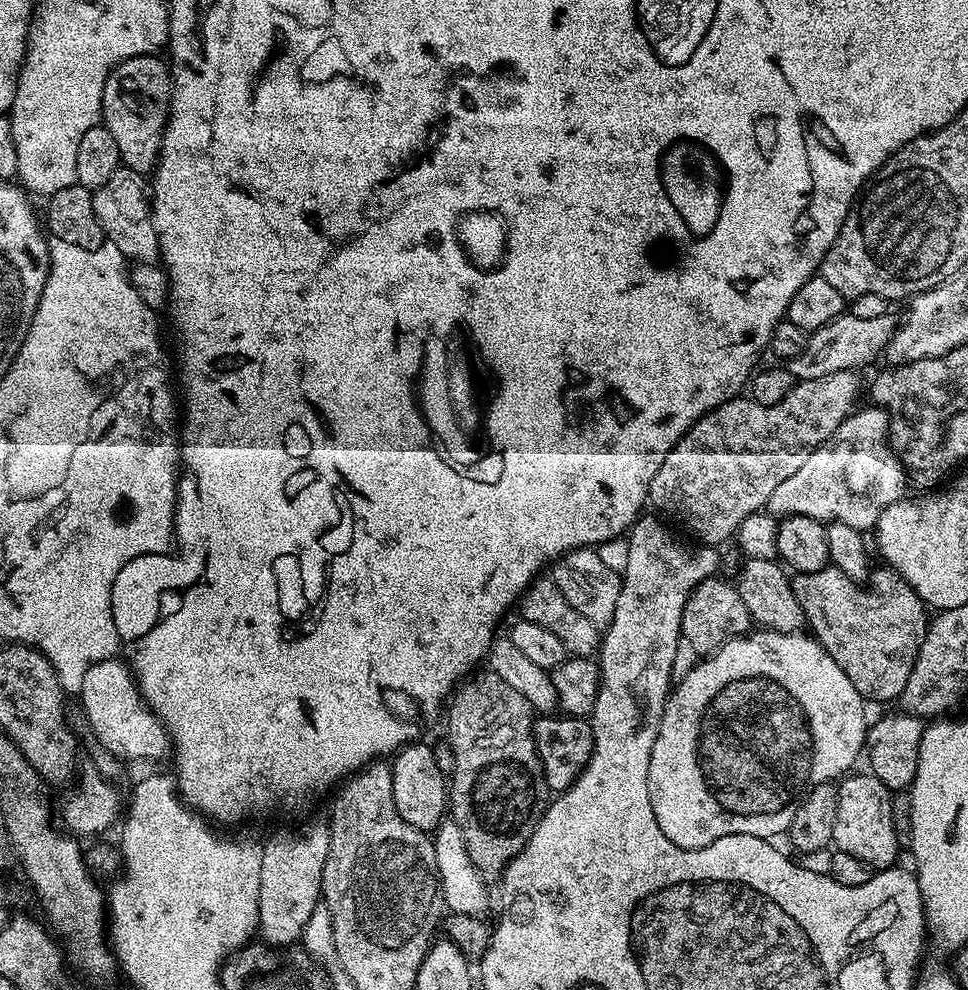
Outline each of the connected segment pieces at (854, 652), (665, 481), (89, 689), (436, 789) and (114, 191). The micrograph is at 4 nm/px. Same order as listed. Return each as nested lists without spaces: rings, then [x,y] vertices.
[[[831,566],[820,572],[801,572],[791,581],[811,635],[842,666],[854,690],[868,702],[899,701],[930,623],[924,599],[887,566],[875,569],[867,586],[855,584]]]
[[[856,372],[826,374],[826,378],[814,378],[797,382],[774,406],[762,406],[750,398],[737,398],[720,404],[693,424],[687,434],[666,454],[666,462],[658,466],[658,474],[648,487],[648,500],[669,521],[677,520],[688,532],[697,536],[704,546],[720,546],[723,540],[731,541],[740,523],[750,514],[761,511],[767,505],[770,494],[790,474],[802,467],[802,462],[819,444],[825,444],[838,430],[838,426],[857,407],[856,395],[860,392],[860,380]]]
[[[123,659],[120,660],[103,660],[86,670],[86,678],[78,694],[84,716],[100,743],[99,747],[117,760],[160,760],[170,752],[168,730],[145,704],[131,667]]]
[[[420,743],[405,744],[391,761],[394,806],[398,806],[402,822],[410,822],[414,830],[432,834],[446,819],[446,811],[450,806],[450,786],[445,771],[439,768],[435,760],[433,745]]]
[[[120,167],[117,172],[110,174],[108,181],[92,193],[94,214],[98,214],[98,222],[102,226],[107,243],[116,244],[122,250],[125,261],[137,264],[156,264],[160,260],[160,243],[156,237],[156,227],[152,221],[150,188],[141,172]]]

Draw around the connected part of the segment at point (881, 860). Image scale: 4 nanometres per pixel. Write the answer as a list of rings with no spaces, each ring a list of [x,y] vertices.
[[[845,775],[836,789],[838,818],[834,818],[832,844],[873,870],[893,867],[897,863],[896,851],[901,851],[902,848],[898,838],[894,838],[894,826],[890,822],[893,793],[889,792],[888,787],[877,776],[856,775]]]

